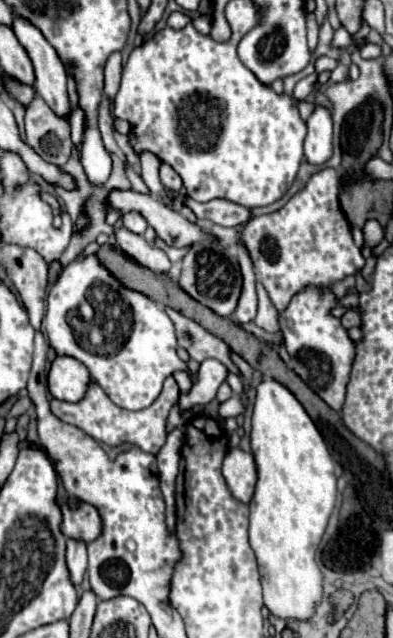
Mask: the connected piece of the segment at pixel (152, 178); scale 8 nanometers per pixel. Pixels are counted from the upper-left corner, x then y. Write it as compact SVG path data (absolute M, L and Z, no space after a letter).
M141 151L141 177L145 179L147 187L151 189L151 193L159 195L161 199L167 199L169 193L165 191L165 187L159 181L159 157L151 151Z

